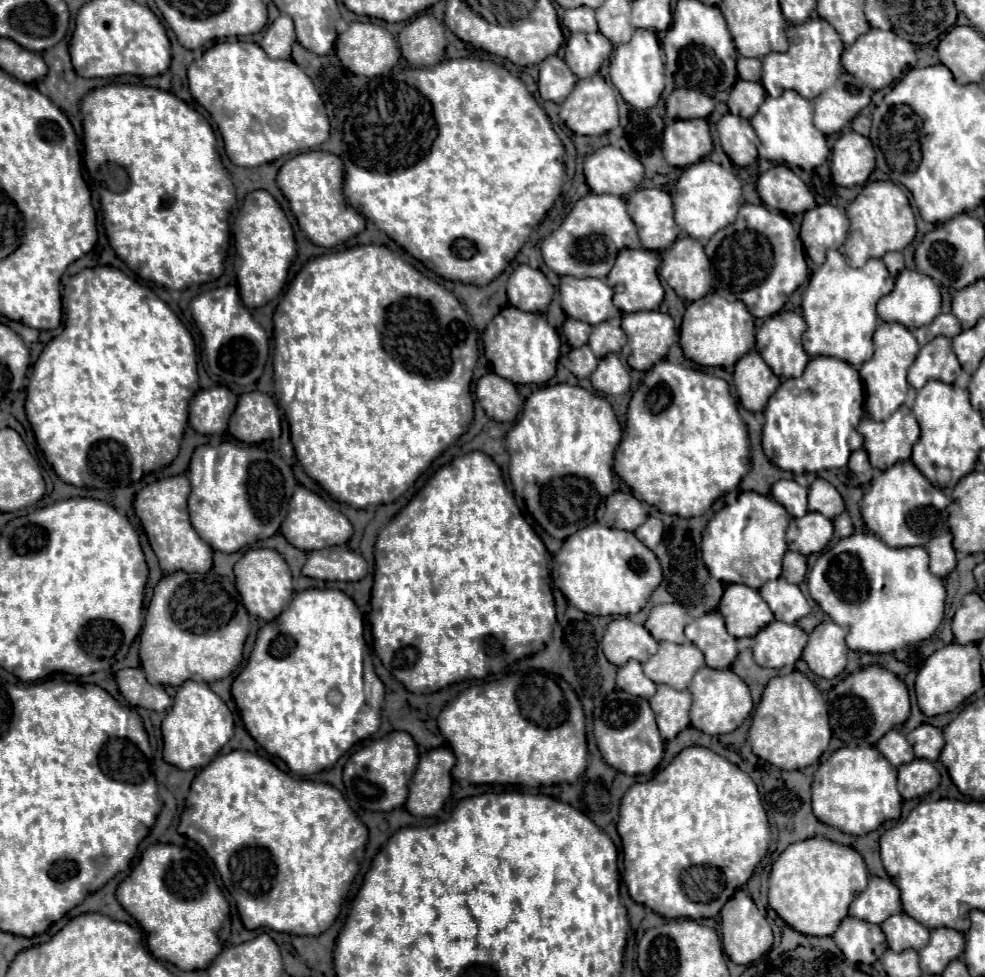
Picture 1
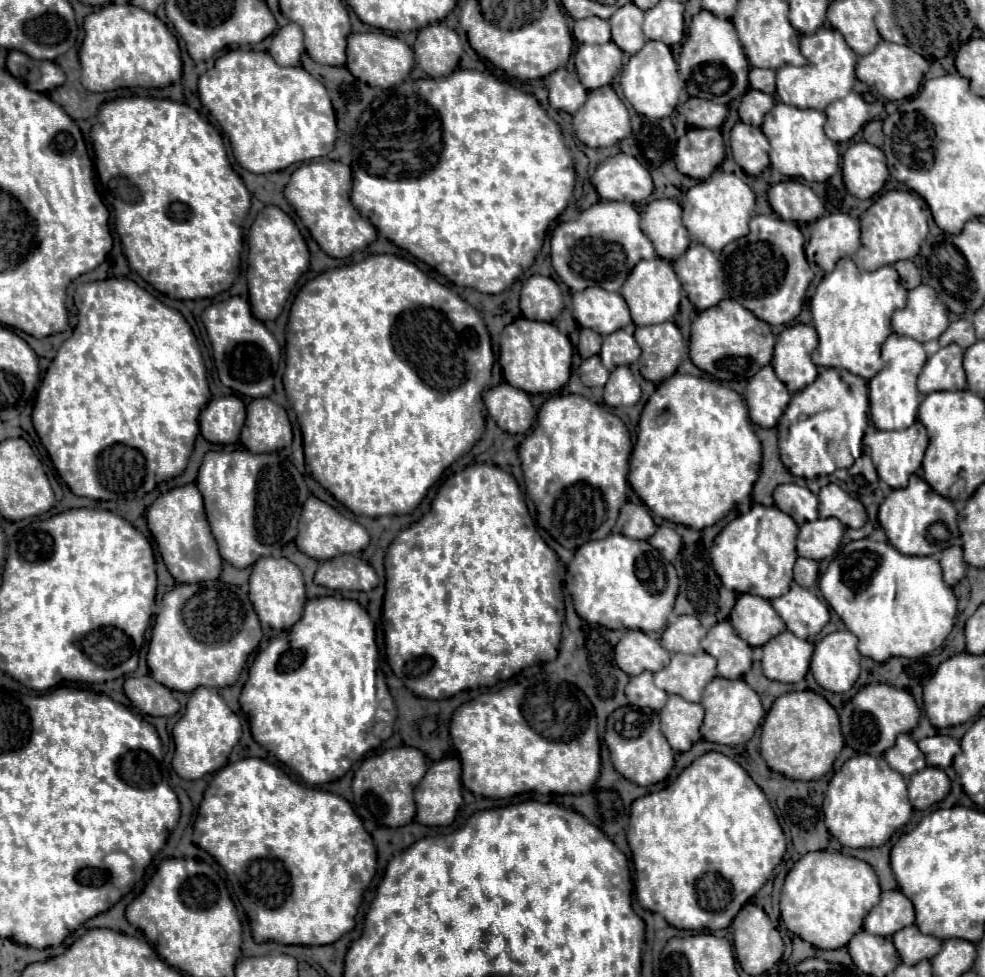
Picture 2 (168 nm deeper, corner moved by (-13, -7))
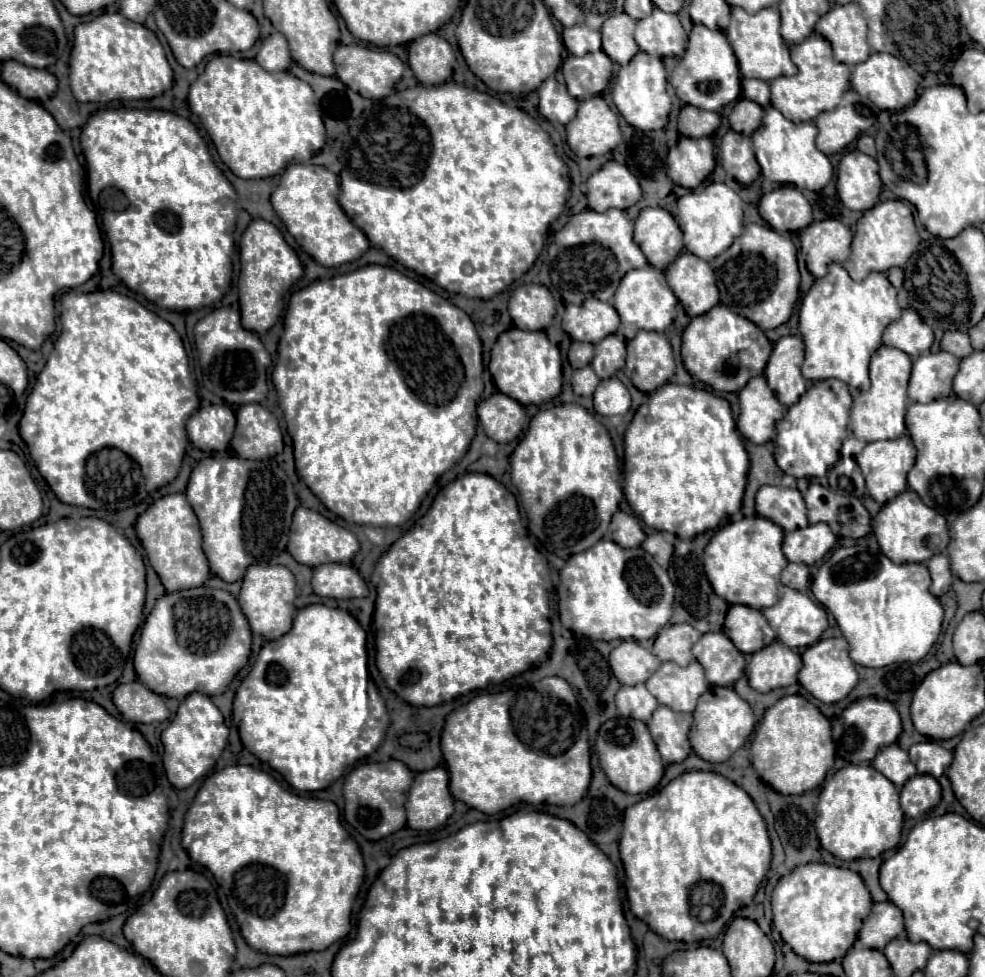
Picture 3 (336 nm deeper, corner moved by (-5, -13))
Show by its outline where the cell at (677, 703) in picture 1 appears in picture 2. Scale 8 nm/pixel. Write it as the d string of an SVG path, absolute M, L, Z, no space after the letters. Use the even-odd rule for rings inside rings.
M669 696L665 708L659 712L661 730L675 752L689 750L701 740L699 728L703 724L703 706L687 702L681 696Z

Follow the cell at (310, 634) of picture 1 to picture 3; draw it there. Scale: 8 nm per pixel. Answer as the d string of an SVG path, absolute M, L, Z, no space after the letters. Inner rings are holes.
M323 604L301 608L289 634L263 644L253 670L235 694L233 722L239 728L243 746L277 770L298 792L315 792L331 786L349 766L377 750L389 725L386 705L378 691L385 683L379 676L375 657L374 633L361 628L349 612Z

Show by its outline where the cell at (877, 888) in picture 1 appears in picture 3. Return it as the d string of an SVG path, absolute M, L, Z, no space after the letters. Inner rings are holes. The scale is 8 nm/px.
M879 902L873 904L871 914L863 922L859 932L859 940L867 948L883 950L893 938L901 936L905 930L903 914L893 902Z

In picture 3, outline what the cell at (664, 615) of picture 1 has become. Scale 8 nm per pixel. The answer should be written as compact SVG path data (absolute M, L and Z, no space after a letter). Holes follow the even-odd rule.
M671 624L663 630L659 630L659 636L657 636L651 652L661 662L675 662L679 666L687 666L689 662L695 660L691 654L691 648L699 638L701 638L701 634L697 634L697 630L693 630L693 626Z

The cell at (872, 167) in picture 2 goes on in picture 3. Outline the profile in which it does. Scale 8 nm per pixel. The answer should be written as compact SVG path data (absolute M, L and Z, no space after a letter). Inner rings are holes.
M847 152L837 170L837 194L849 210L869 210L881 194L881 178L877 162L859 152Z

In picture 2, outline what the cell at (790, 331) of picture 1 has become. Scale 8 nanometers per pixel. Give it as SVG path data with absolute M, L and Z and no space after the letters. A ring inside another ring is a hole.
M807 324L789 326L777 336L771 366L789 392L799 392L817 378L817 366L811 362L815 346L817 332Z

